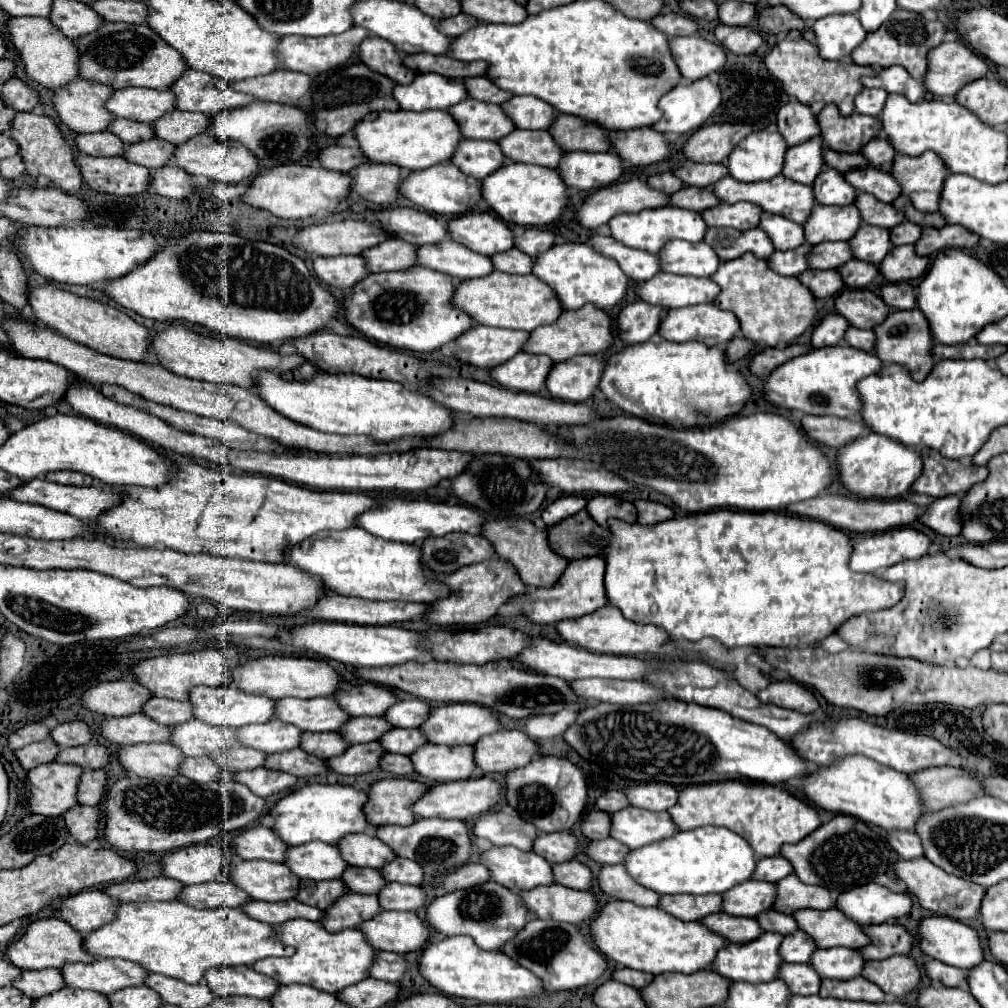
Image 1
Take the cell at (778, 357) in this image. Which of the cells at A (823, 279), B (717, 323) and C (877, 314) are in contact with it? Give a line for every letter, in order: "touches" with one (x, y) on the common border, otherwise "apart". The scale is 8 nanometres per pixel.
A: apart
B: apart
C: apart

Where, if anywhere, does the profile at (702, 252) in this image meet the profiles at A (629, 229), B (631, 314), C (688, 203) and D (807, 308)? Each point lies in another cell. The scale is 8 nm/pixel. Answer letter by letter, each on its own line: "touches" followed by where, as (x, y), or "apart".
A: touches (678, 239)
B: apart
C: apart
D: touches (716, 268)

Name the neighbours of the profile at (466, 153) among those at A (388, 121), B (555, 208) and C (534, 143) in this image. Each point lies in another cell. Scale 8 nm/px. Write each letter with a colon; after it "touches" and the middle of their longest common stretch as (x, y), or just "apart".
A: touches (455, 149)
B: touches (494, 171)
C: touches (501, 151)

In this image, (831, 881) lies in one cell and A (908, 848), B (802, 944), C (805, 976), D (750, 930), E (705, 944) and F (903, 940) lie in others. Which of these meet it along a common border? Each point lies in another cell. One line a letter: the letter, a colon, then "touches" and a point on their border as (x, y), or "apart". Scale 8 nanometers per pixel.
A: touches (888, 843)
B: apart
C: apart
D: apart
E: apart
F: apart

